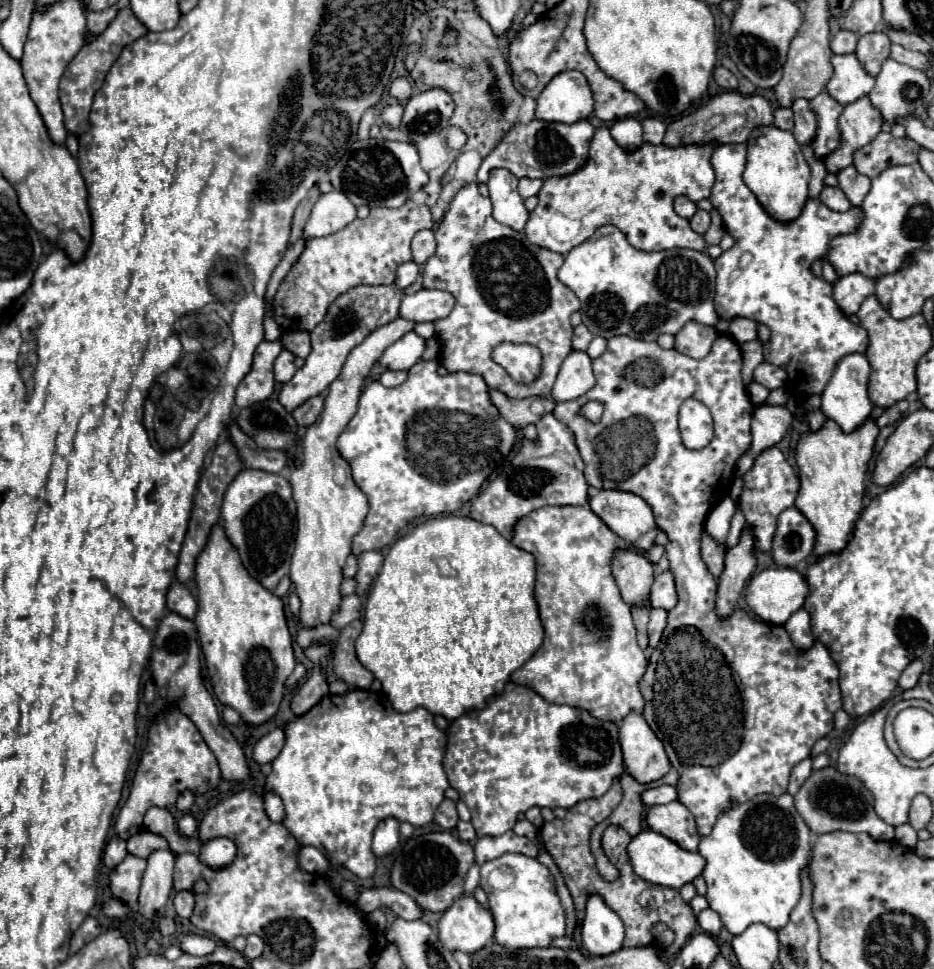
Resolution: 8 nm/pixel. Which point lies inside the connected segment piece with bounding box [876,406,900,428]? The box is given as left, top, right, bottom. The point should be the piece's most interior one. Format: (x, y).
(891, 414)

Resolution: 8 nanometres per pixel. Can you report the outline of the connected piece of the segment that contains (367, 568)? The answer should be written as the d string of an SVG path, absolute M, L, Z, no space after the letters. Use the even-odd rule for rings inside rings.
M370 550L370 552L362 552L360 558L358 558L358 574L354 576L358 580L358 586L356 586L356 592L358 594L364 594L370 586L370 582L374 580L374 576L378 574L380 566L382 566L382 554L376 552L376 550Z

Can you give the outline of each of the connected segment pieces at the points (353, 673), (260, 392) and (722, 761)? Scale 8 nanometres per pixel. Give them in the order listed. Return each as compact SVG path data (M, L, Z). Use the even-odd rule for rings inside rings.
M354 620L340 630L338 648L336 648L336 654L334 654L334 672L340 680L352 684L354 688L368 690L372 680L374 680L374 674L368 668L364 668L360 664L360 660L356 658L354 642L360 636L360 632L362 632L360 620Z
M274 340L274 342L260 342L256 348L256 356L252 362L252 368L248 372L248 376L244 376L244 380L240 382L238 390L236 390L236 406L238 408L248 408L252 404L264 402L270 398L270 394L274 392L274 370L272 364L276 360L276 356L282 350L282 342Z
M720 334L710 354L702 360L694 360L678 350L664 350L656 342L642 342L630 336L614 336L612 340L608 340L606 352L594 360L594 376L596 386L592 390L570 402L556 402L552 414L574 432L578 450L586 464L584 476L588 484L598 490L616 488L640 496L652 508L658 528L664 530L670 538L670 542L666 544L666 554L670 560L670 572L674 574L676 582L678 604L668 612L664 636L648 662L648 726L658 738L662 738L670 764L680 774L676 786L678 800L694 814L700 836L708 836L724 808L732 808L732 804L742 804L744 800L752 800L752 796L764 792L772 796L780 796L786 792L788 776L794 764L804 760L810 754L814 742L832 730L832 716L842 706L838 668L828 648L820 644L820 640L816 640L814 646L808 648L808 652L800 652L782 626L754 620L746 610L740 608L734 610L730 616L720 618L714 608L718 582L708 572L708 568L704 568L704 562L700 558L700 536L704 532L704 520L712 504L716 504L728 492L736 470L736 460L744 452L748 452L752 444L750 422L754 404L750 402L750 396L742 382L740 346L728 336ZM638 360L648 360L648 372L642 372ZM686 398L708 404L712 412L716 436L708 444L708 448L688 450L682 446L678 434L678 408ZM590 400L596 400L604 406L600 422L590 422L580 414L580 408ZM630 416L644 416L646 420L652 420L652 428L656 428L656 456L648 460L648 454L644 454L646 450L642 450L646 440L642 438L638 446L638 460L614 458L608 464L602 462L596 456L594 440L606 426L612 426L618 420ZM680 628L694 628L694 632L700 634L674 634Z

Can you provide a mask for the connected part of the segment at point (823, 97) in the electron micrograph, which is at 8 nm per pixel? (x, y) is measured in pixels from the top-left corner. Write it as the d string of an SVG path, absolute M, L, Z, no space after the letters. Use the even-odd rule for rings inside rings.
M820 92L816 98L810 100L810 108L816 114L816 136L812 140L814 156L816 160L822 160L830 152L834 152L840 146L840 130L838 130L838 118L844 110L842 104L838 104L828 92Z

